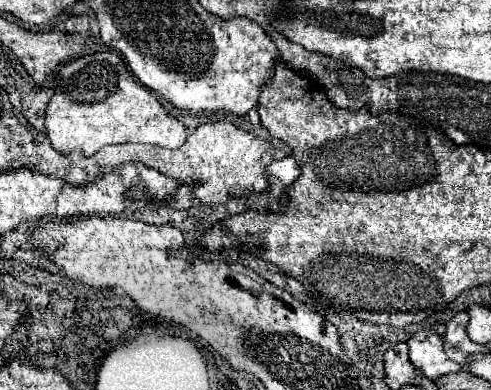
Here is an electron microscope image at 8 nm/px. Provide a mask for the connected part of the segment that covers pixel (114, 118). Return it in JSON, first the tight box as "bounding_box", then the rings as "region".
{"bounding_box":[46,51,186,155],"region":[[[102,51],[64,63],[50,75],[48,87],[54,89],[54,95],[46,107],[46,133],[52,147],[60,153],[82,149],[84,155],[94,155],[106,145],[120,143],[178,149],[186,141],[186,127],[166,115],[154,93],[130,75],[118,53]]]}

